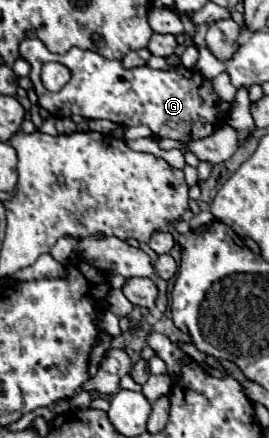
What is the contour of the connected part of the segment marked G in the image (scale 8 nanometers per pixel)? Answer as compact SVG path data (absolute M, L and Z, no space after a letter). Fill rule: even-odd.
M24 39L20 43L20 57L30 63L30 81L38 95L38 105L54 117L82 115L86 119L108 119L122 127L148 125L158 139L196 141L214 133L230 111L230 103L218 101L210 81L198 71L184 69L178 59L178 69L156 71L148 65L126 69L122 61L104 59L94 51L72 47L68 53L50 53L40 39ZM46 61L58 61L72 71L72 79L58 93L48 91L42 85L40 69Z

